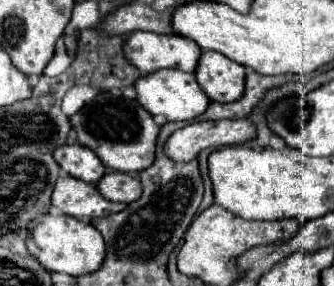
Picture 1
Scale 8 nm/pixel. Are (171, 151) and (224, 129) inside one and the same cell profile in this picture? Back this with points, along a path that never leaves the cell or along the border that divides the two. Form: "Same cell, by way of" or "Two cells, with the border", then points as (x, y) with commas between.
Same cell, by way of (172, 149), (186, 135)

